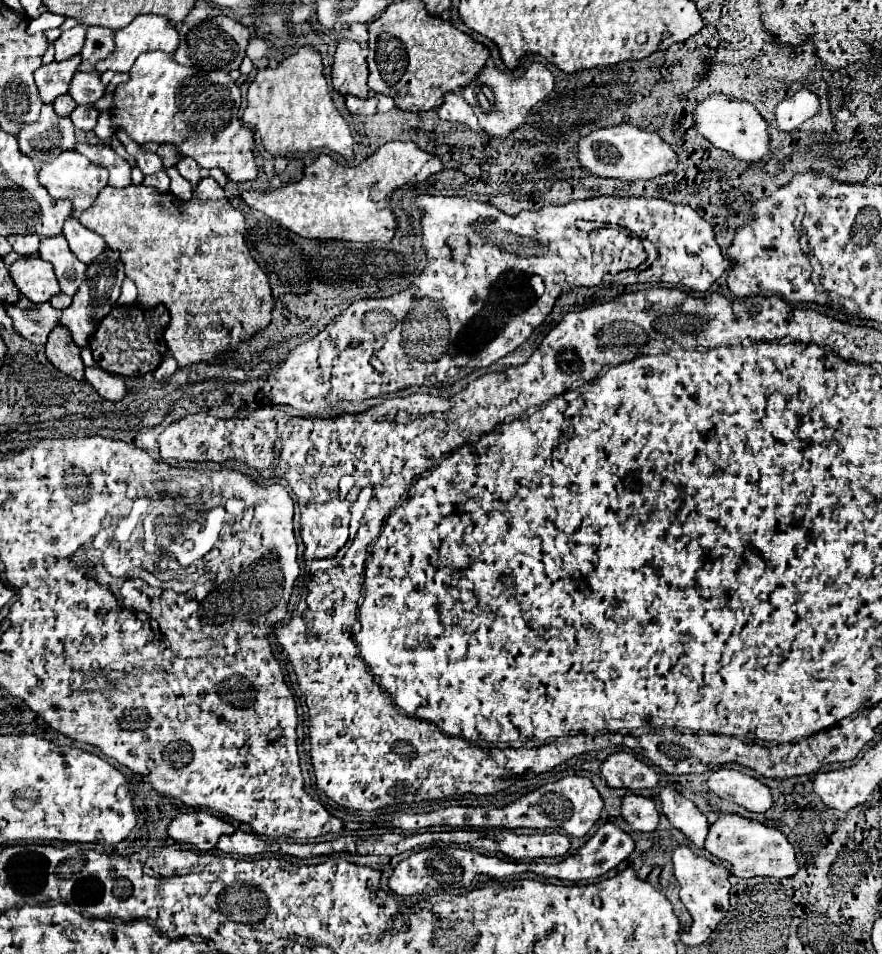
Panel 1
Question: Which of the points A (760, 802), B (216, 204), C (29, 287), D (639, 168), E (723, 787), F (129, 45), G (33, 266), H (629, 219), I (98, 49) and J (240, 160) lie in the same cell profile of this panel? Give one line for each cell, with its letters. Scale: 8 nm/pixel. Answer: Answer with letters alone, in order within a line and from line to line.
A E
B
C G
D
F
H
I
J

